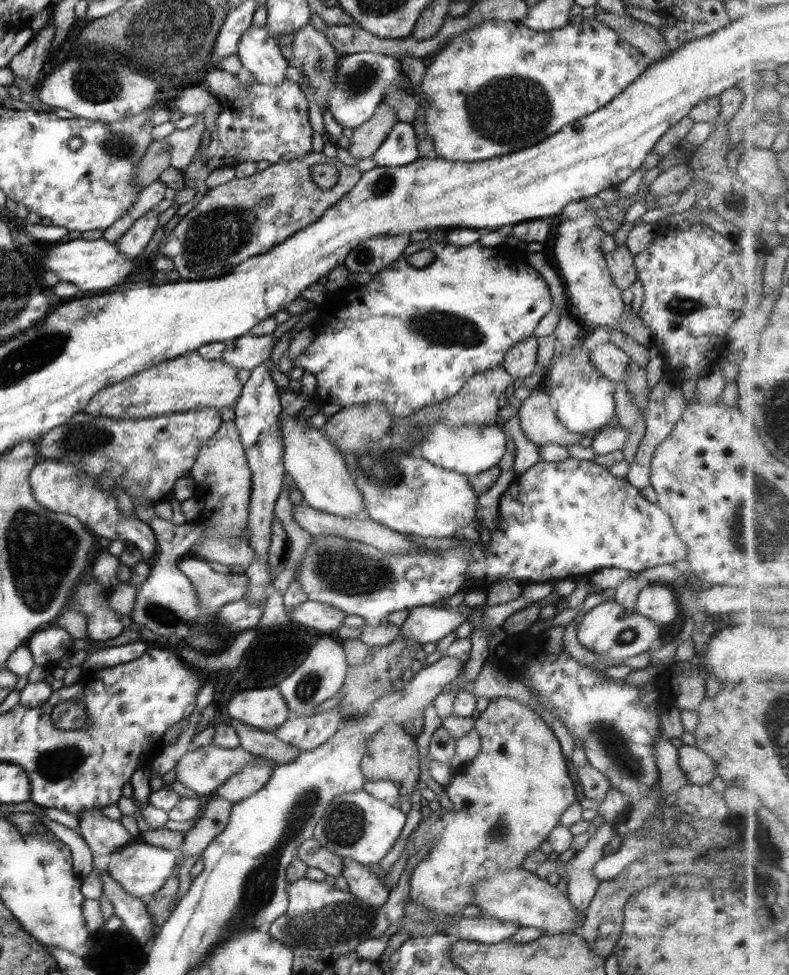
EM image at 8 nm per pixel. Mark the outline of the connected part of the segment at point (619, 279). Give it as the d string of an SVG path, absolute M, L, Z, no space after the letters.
M618 245L613 252L605 254L605 260L614 284L621 291L631 289L638 275L634 267L633 255L627 246Z

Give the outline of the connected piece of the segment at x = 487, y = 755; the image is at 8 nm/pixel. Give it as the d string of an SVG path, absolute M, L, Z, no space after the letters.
M510 699L491 700L487 710L481 712L480 717L474 721L474 727L479 733L481 740L480 752L476 755L476 758L472 759L468 764L461 766L457 773L452 776L451 782L445 787L446 795L448 795L450 801L454 803L453 809L432 811L428 818L422 818L416 830L408 837L406 850L404 850L407 858L410 859L410 857L416 855L424 845L430 845L430 850L426 852L426 856L424 856L422 860L418 860L418 864L410 870L410 878L408 878L410 879L409 894L418 905L424 905L426 909L430 909L430 913L436 913L436 915L442 917L459 915L459 912L464 909L466 905L472 904L472 901L474 901L472 885L474 885L478 879L522 867L530 851L540 849L542 842L548 840L550 831L560 825L562 813L577 802L574 781L572 780L573 771L571 763L568 758L564 757L560 749L560 743L554 732L548 727L548 724L542 720L540 714L536 714L534 710L530 709L530 706Z

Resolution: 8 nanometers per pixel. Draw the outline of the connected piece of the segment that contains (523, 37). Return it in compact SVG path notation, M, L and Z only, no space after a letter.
M594 16L580 24L569 22L556 30L532 30L517 21L484 19L441 47L426 67L420 92L411 89L411 93L426 104L422 116L435 158L476 162L536 145L577 118L600 110L630 86L650 62L616 30L598 22Z

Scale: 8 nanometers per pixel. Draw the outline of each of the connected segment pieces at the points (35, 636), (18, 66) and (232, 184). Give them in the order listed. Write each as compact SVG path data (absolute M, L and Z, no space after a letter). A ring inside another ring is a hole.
M56 625L47 626L35 631L27 640L26 646L32 654L36 666L53 668L58 666L60 660L65 654L69 654L73 650L74 638L64 630L64 628Z
M50 20L36 37L32 36L30 42L24 46L24 50L20 50L10 60L8 67L11 71L34 89L42 83L42 68L49 58L55 32L56 24L54 20Z
M312 150L304 158L278 162L278 165L270 165L266 170L256 171L247 178L234 178L223 186L208 189L200 203L177 223L169 236L163 238L164 242L160 241L158 252L156 250L153 255L170 258L174 262L173 269L178 272L180 280L201 281L222 278L247 258L267 254L272 248L294 237L296 232L305 230L310 223L318 221L326 210L337 206L338 202L354 189L363 174L356 167L346 166L337 157L330 158L322 152ZM320 164L327 164L338 170L338 182L332 188L320 188L310 176L310 167Z

